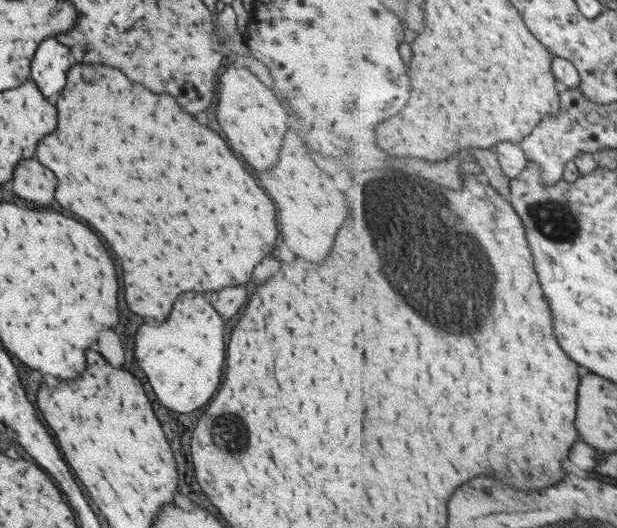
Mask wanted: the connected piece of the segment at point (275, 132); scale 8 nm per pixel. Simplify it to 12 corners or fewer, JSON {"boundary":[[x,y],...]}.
{"boundary":[[242,64],[224,67],[216,121],[258,171],[274,167],[287,110]]}

